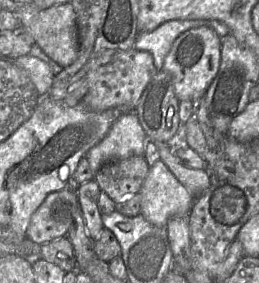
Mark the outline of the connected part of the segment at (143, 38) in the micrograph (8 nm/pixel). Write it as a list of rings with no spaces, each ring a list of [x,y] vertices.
[[[170,20],[151,32],[138,33],[133,48],[150,53],[154,66],[160,70],[178,36],[187,30],[201,26],[210,27],[219,38],[229,34],[229,28],[217,20]]]

